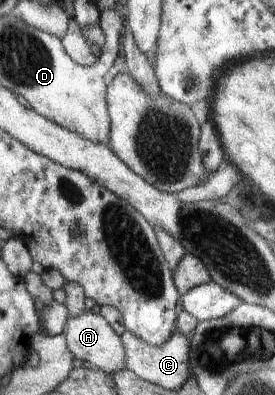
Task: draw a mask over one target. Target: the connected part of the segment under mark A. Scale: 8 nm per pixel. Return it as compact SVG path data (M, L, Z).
M89 310L78 318L68 317L63 332L69 351L76 357L103 370L106 374L115 375L122 369L126 369L126 351L124 350L121 335L116 334L102 315L95 315Z

